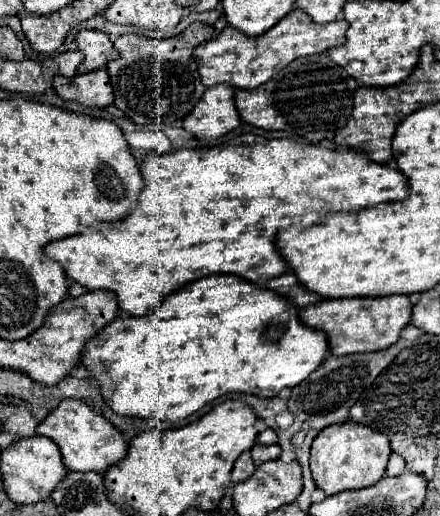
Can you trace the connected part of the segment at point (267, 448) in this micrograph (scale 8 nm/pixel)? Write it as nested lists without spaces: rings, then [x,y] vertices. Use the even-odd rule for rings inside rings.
[[[257,443],[257,445],[251,449],[251,457],[253,457],[255,467],[259,467],[259,465],[265,463],[265,461],[277,459],[279,453],[281,453],[281,447],[279,447],[279,445],[261,445],[261,443]]]

